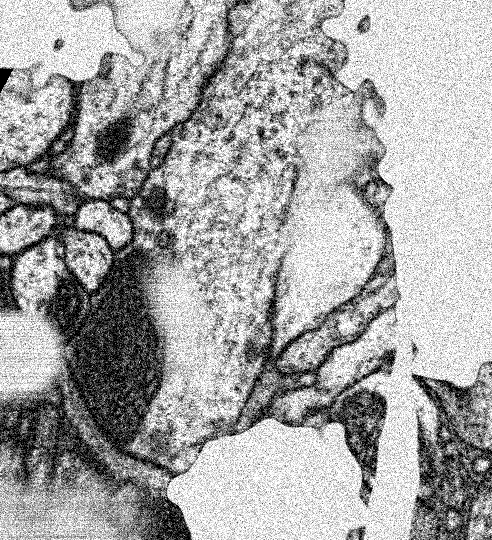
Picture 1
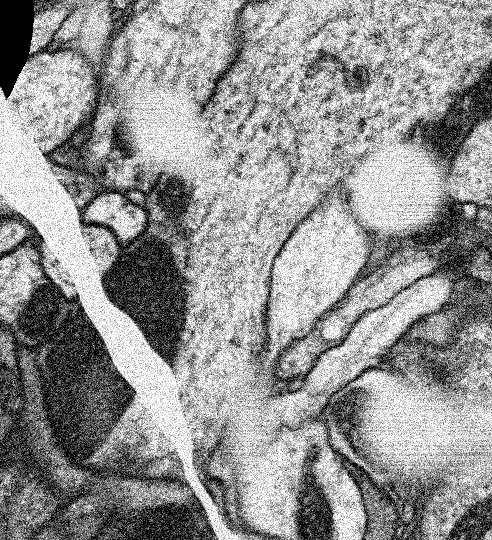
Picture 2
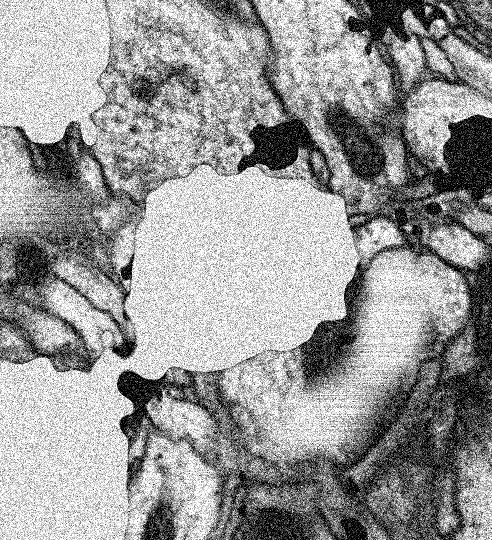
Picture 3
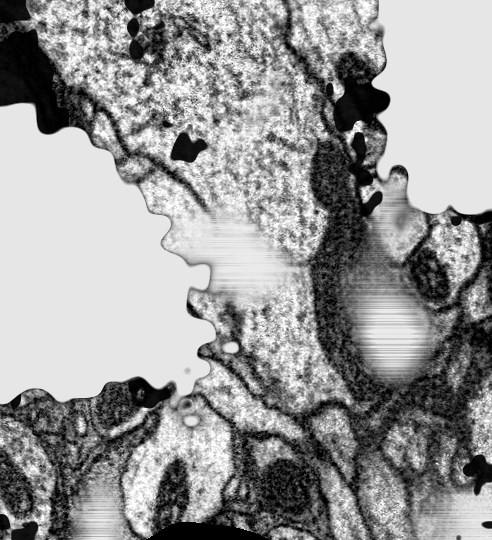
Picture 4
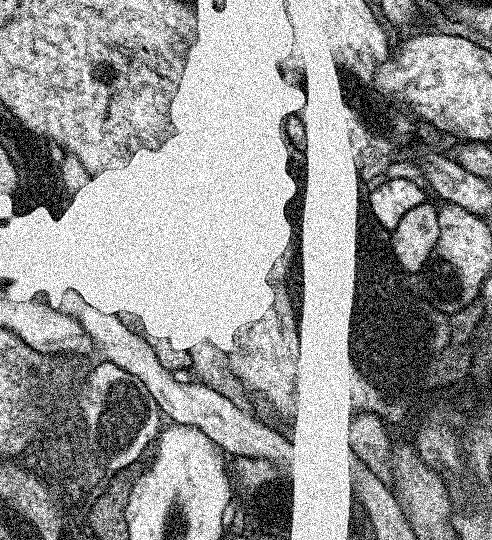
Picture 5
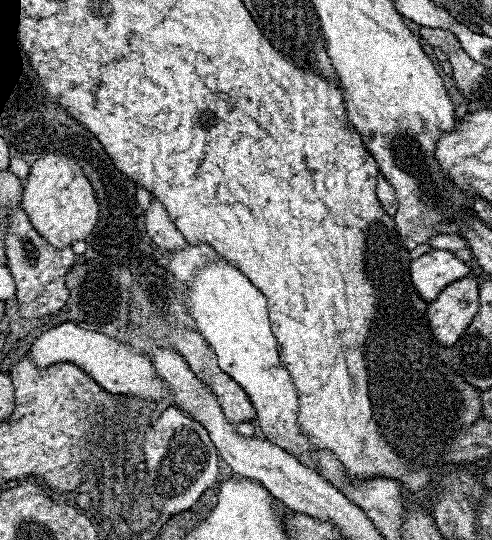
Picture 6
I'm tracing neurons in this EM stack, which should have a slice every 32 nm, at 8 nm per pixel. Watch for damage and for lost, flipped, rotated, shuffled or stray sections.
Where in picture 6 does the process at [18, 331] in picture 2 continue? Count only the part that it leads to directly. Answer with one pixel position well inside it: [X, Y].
[486, 353]

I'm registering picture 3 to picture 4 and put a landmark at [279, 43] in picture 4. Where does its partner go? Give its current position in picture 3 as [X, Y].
[267, 90]

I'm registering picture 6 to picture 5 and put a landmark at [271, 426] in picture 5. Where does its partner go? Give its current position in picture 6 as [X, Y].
[337, 487]

